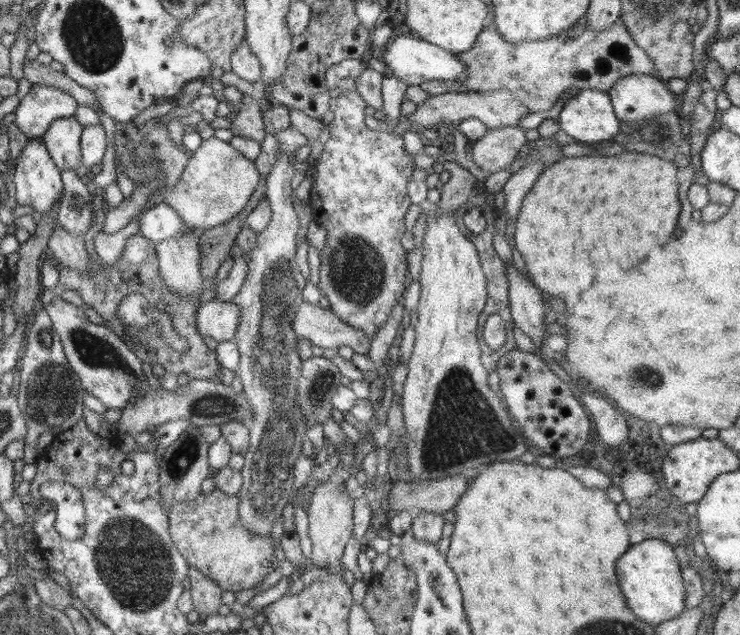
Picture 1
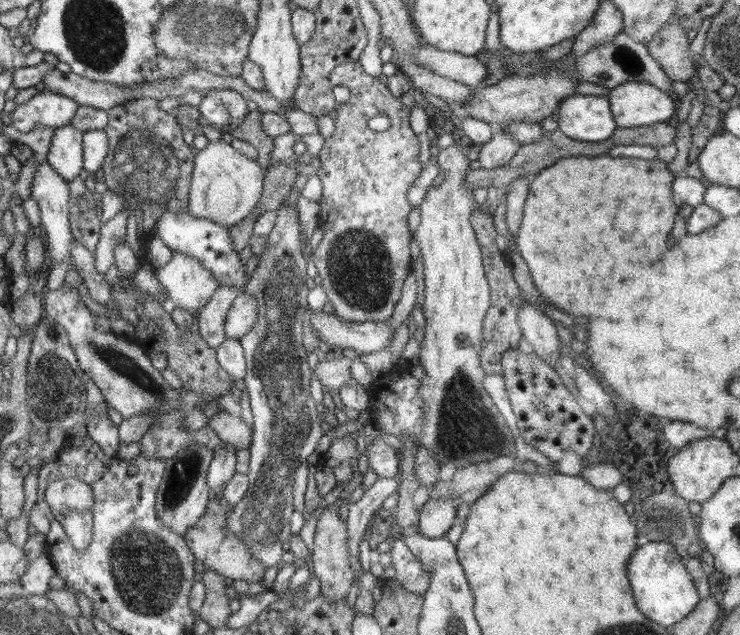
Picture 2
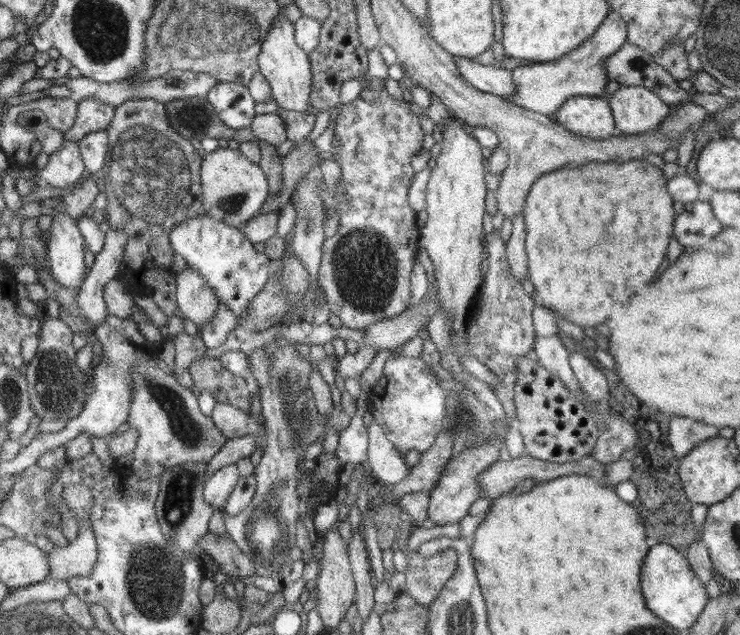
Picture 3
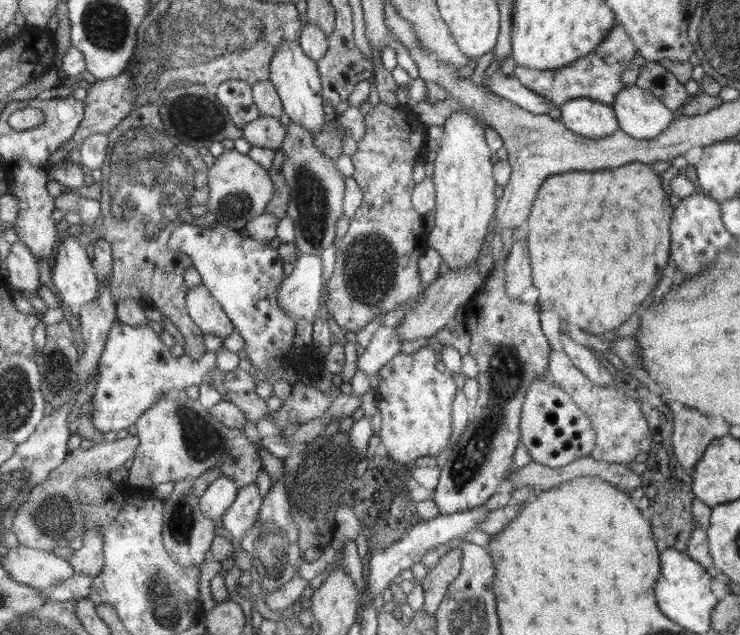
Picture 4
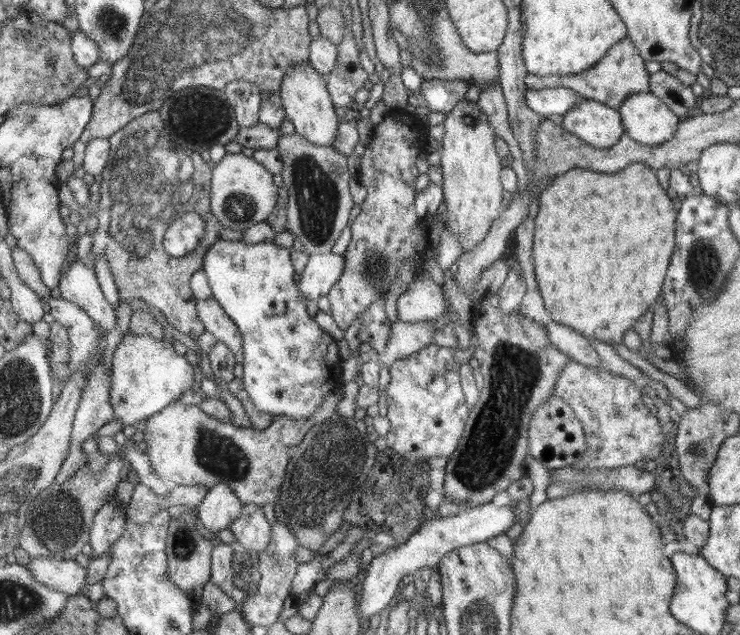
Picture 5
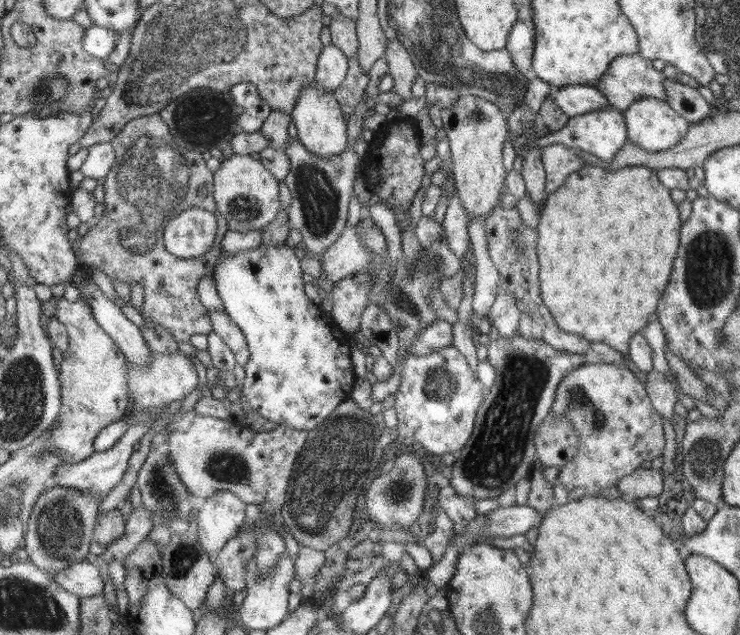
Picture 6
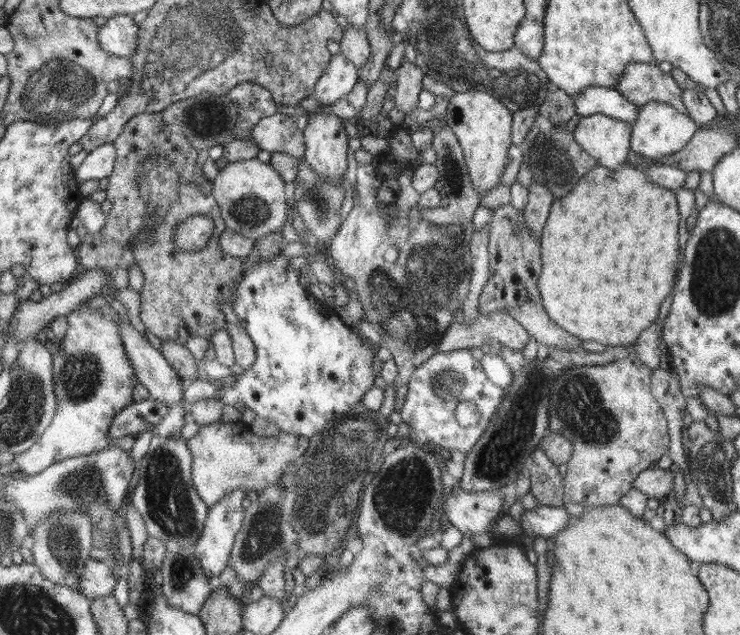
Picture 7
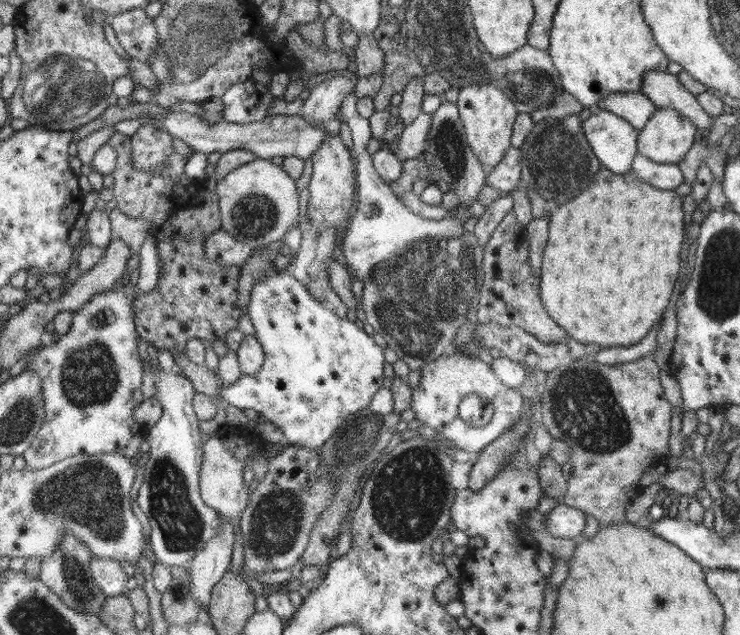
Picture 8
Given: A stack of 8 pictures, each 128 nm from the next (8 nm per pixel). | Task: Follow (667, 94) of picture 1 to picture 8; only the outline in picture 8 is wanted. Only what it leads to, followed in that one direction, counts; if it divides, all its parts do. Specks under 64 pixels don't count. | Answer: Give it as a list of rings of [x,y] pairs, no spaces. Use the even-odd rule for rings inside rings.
[[[657,107],[656,112],[646,122],[646,126],[639,130],[637,141],[638,153],[654,162],[676,165],[688,154],[688,150],[692,148],[692,144],[699,136],[698,129],[690,122],[689,118],[682,116],[676,110]]]

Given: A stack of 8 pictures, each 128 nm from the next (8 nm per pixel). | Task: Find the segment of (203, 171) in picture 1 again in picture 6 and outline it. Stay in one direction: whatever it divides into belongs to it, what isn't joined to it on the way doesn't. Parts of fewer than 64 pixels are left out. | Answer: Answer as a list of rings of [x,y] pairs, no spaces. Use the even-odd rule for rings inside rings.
[[[233,154],[220,162],[213,173],[213,197],[216,208],[226,219],[228,229],[238,232],[261,230],[276,220],[280,212],[279,180],[251,155]]]

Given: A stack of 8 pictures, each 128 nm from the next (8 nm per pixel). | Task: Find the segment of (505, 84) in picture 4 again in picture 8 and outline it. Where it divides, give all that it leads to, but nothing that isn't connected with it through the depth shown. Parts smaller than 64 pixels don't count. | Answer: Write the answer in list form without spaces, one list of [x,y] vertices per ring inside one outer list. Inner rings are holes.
[[[642,92],[613,93],[600,98],[597,110],[610,111],[627,120],[635,129],[646,126],[650,116],[656,112],[656,103]]]

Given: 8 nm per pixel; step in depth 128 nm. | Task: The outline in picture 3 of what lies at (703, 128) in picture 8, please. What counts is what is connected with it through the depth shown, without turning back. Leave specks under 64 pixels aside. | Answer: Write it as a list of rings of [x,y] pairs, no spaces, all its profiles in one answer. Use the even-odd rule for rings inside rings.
[[[610,10],[606,20],[596,28],[596,32],[586,38],[572,52],[564,54],[558,60],[516,66],[516,68],[512,69],[512,79],[514,79],[516,93],[512,97],[504,98],[516,103],[518,106],[543,115],[558,112],[566,99],[574,96],[592,96],[608,100],[606,87],[609,72],[606,71],[604,60],[610,58],[616,50],[620,50],[620,46],[626,42],[626,23],[618,12]]]

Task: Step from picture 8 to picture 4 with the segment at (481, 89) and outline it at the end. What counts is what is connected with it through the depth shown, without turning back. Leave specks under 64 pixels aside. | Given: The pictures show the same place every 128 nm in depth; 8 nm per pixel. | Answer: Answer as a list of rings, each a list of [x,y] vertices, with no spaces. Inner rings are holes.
[[[457,110],[446,119],[434,162],[432,183],[436,189],[435,214],[429,219],[428,248],[440,251],[450,271],[468,267],[481,254],[488,226],[497,210],[494,194],[495,152],[486,143],[484,128],[476,115]]]

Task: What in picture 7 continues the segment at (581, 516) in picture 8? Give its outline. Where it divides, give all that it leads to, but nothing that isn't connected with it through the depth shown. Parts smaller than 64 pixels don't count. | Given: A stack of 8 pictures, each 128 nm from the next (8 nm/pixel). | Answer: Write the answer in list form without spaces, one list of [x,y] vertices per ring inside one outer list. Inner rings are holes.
[[[539,505],[532,510],[526,509],[520,523],[523,535],[534,534],[534,536],[543,536],[549,540],[554,534],[562,532],[570,524],[571,517],[564,506]]]

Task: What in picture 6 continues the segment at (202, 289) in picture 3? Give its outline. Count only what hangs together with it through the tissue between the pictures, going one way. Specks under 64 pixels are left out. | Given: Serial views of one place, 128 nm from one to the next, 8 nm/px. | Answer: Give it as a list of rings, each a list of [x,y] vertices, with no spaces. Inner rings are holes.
[[[209,311],[213,332],[216,332],[235,355],[237,364],[244,367],[249,360],[249,347],[240,328],[225,314],[225,311]]]

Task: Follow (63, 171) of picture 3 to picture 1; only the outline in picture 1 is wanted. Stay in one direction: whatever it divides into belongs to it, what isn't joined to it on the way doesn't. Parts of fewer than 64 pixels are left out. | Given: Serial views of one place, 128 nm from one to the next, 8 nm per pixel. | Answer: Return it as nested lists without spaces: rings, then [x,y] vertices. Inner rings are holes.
[[[58,118],[54,120],[43,134],[43,142],[60,170],[76,171],[82,165],[80,138],[83,126],[77,120]]]

